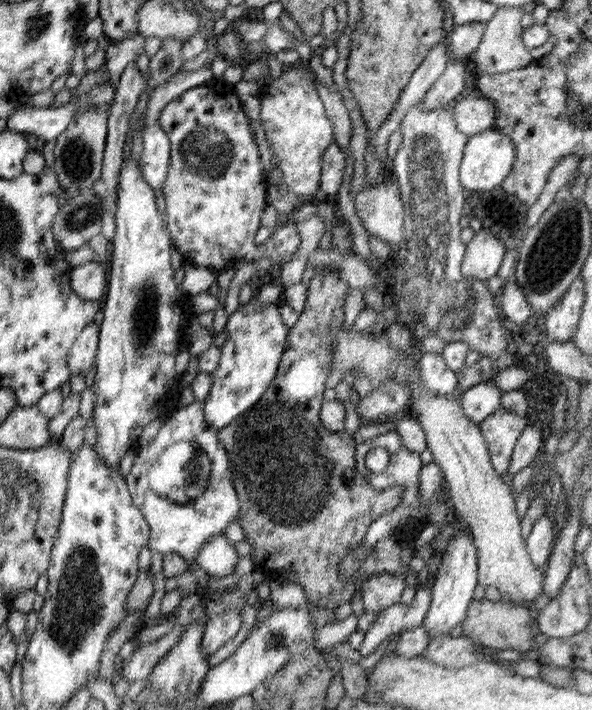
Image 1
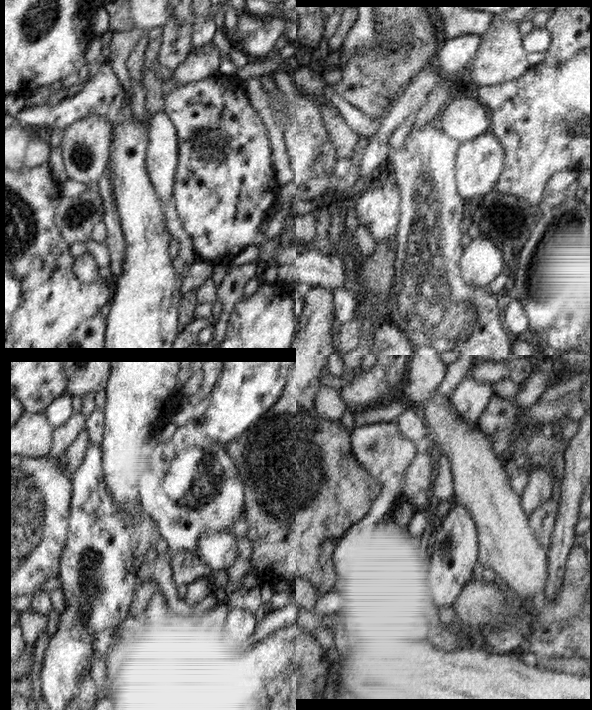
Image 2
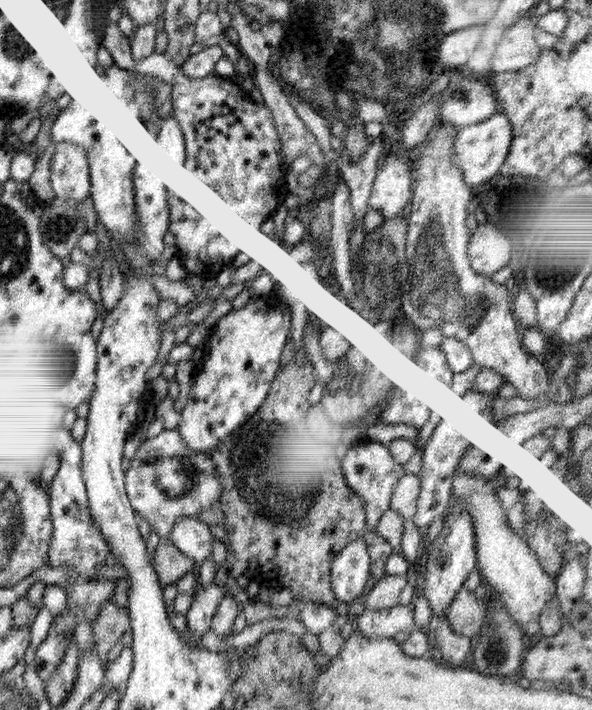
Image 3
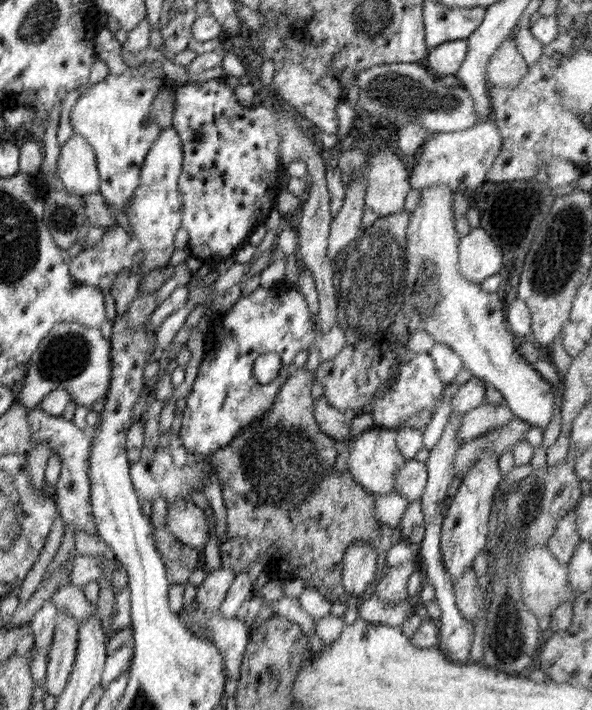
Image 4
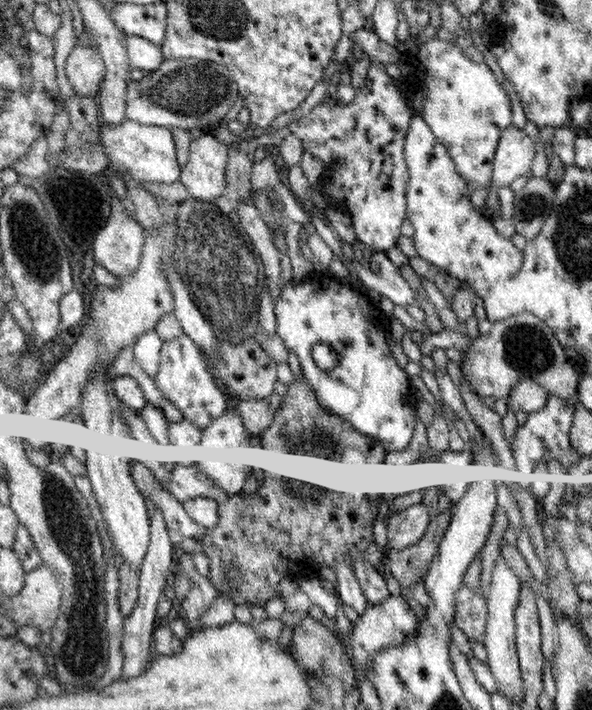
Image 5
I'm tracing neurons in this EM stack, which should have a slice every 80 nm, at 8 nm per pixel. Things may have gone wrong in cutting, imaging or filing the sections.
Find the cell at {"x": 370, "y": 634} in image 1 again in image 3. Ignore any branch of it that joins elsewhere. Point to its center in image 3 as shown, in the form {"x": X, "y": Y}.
{"x": 374, "y": 624}

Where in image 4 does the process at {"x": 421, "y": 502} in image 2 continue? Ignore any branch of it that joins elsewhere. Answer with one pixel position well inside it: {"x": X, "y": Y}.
{"x": 411, "y": 481}

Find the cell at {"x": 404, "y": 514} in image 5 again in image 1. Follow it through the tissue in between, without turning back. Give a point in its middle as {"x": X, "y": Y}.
{"x": 217, "y": 557}

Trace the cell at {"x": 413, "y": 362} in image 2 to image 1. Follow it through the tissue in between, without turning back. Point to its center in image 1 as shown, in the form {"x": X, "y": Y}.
{"x": 438, "y": 378}

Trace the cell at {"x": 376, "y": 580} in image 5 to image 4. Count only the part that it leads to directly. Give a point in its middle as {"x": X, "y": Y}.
{"x": 210, "y": 596}

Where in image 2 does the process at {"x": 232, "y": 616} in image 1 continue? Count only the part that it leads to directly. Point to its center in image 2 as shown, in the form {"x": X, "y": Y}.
{"x": 240, "y": 625}

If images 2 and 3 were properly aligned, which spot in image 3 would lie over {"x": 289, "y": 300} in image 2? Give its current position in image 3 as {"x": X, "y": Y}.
{"x": 276, "y": 315}

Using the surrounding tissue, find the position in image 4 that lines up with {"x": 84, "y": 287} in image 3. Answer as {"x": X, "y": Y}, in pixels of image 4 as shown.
{"x": 91, "y": 280}

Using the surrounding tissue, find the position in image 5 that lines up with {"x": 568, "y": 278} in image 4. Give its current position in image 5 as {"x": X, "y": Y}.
{"x": 23, "y": 267}

